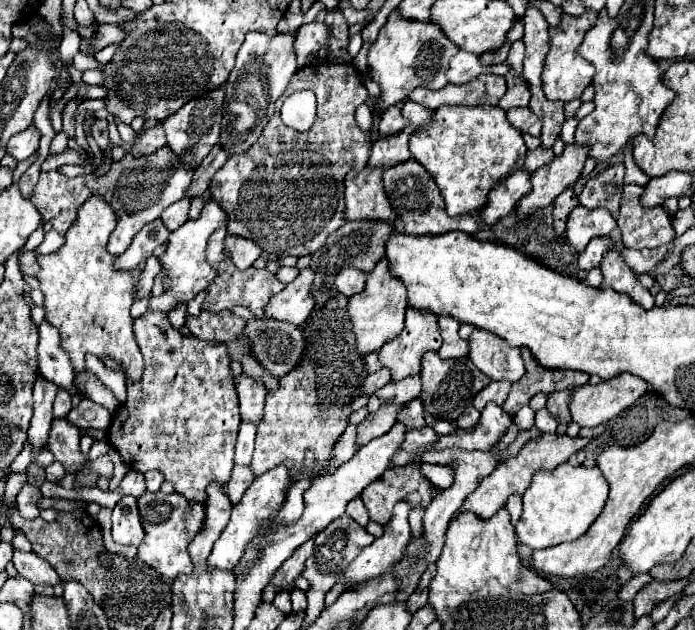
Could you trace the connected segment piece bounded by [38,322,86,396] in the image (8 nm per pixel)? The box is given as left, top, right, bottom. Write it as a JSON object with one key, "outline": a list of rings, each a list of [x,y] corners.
{"outline":[[[42,322],[40,328],[38,328],[38,332],[40,332],[38,366],[40,366],[40,374],[44,376],[44,380],[50,380],[58,388],[64,388],[72,396],[86,396],[74,384],[72,362],[70,362],[68,354],[60,346],[60,334],[58,334],[58,330],[52,324]]]}

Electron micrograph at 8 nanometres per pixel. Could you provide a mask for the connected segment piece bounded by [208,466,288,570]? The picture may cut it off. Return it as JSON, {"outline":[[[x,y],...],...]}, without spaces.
{"outline":[[[278,466],[270,472],[266,472],[264,476],[258,476],[250,484],[250,488],[244,492],[244,498],[238,502],[238,506],[232,508],[230,520],[228,520],[224,532],[220,534],[220,540],[214,544],[212,554],[208,556],[210,568],[218,568],[218,570],[236,568],[238,560],[242,558],[242,548],[246,548],[246,544],[250,542],[250,536],[254,536],[254,528],[258,528],[258,524],[262,524],[262,520],[270,520],[270,512],[276,512],[278,504],[282,504],[284,492],[286,492],[286,482],[288,482],[288,470],[284,466]]]}

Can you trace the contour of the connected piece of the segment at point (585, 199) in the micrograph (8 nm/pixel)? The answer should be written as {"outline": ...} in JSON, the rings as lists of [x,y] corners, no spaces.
{"outline":[[[616,164],[598,174],[596,178],[588,180],[578,200],[582,206],[590,210],[606,208],[608,212],[616,214],[620,208],[622,188],[624,188],[624,164]]]}

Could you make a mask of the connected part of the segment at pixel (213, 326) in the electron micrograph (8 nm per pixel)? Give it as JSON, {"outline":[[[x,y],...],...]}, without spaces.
{"outline":[[[202,312],[200,316],[186,316],[186,326],[194,336],[200,336],[208,344],[226,344],[226,350],[234,362],[242,364],[246,376],[254,380],[262,380],[266,390],[278,388],[278,378],[270,376],[250,350],[250,342],[246,340],[244,328],[246,322],[232,312]]]}

